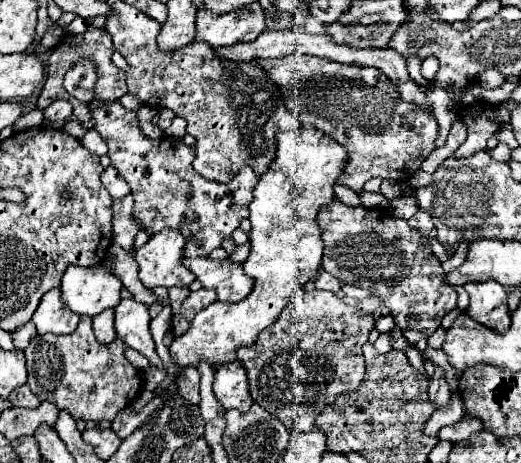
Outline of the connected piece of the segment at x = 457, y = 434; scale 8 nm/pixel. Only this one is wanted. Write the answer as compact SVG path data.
M464 415L461 421L443 427L437 437L439 437L441 441L459 443L459 441L467 439L469 435L473 435L473 433L477 433L477 431L481 431L481 429L483 429L483 425L481 425L479 419L473 419L470 415Z

